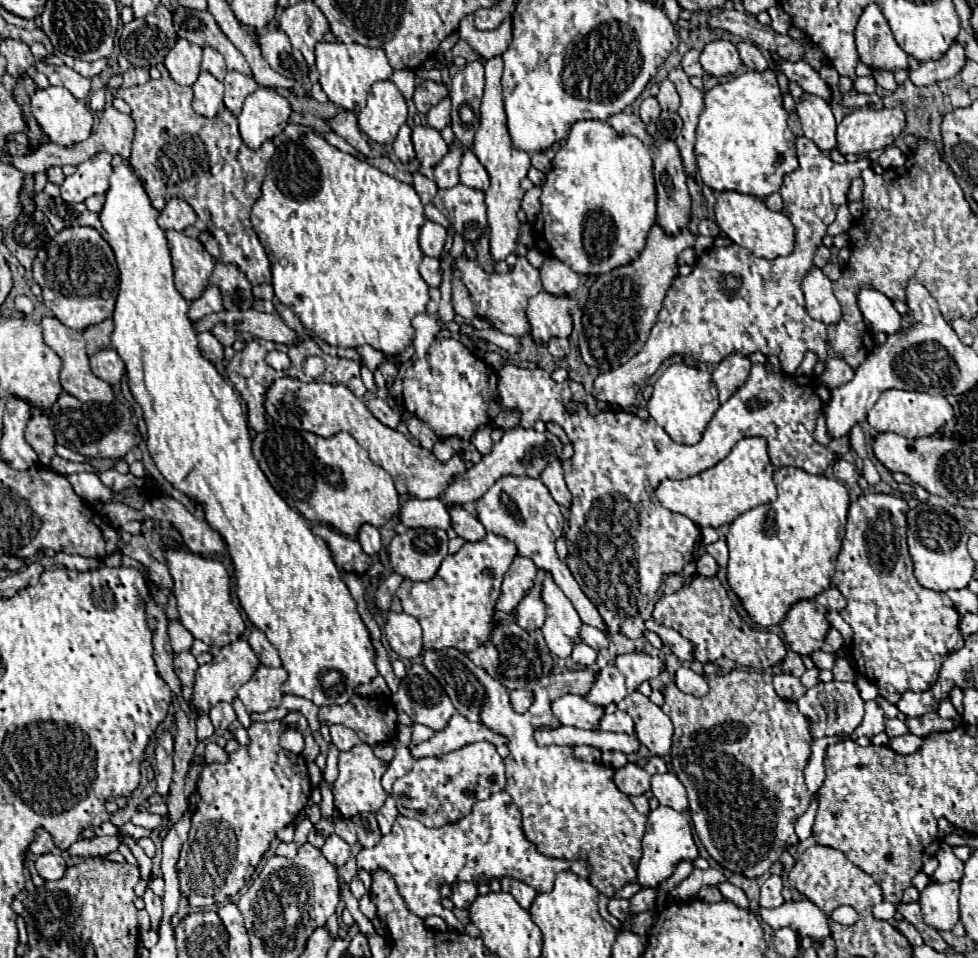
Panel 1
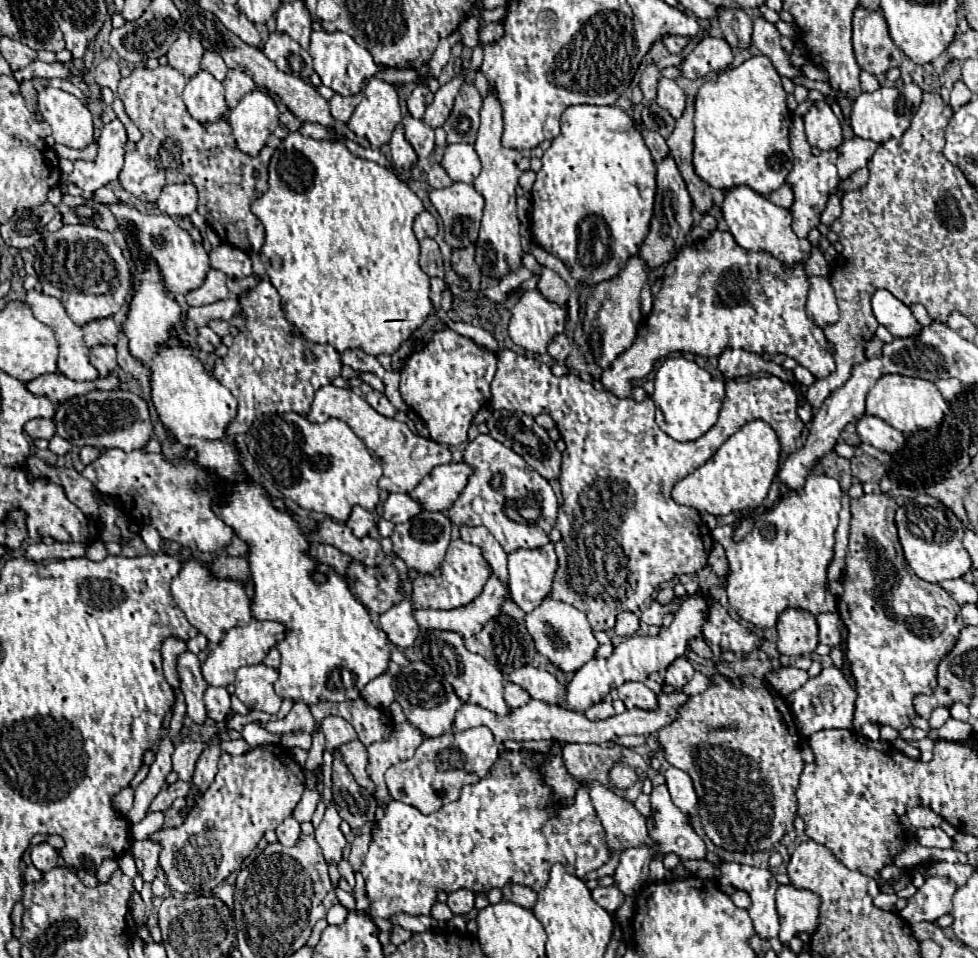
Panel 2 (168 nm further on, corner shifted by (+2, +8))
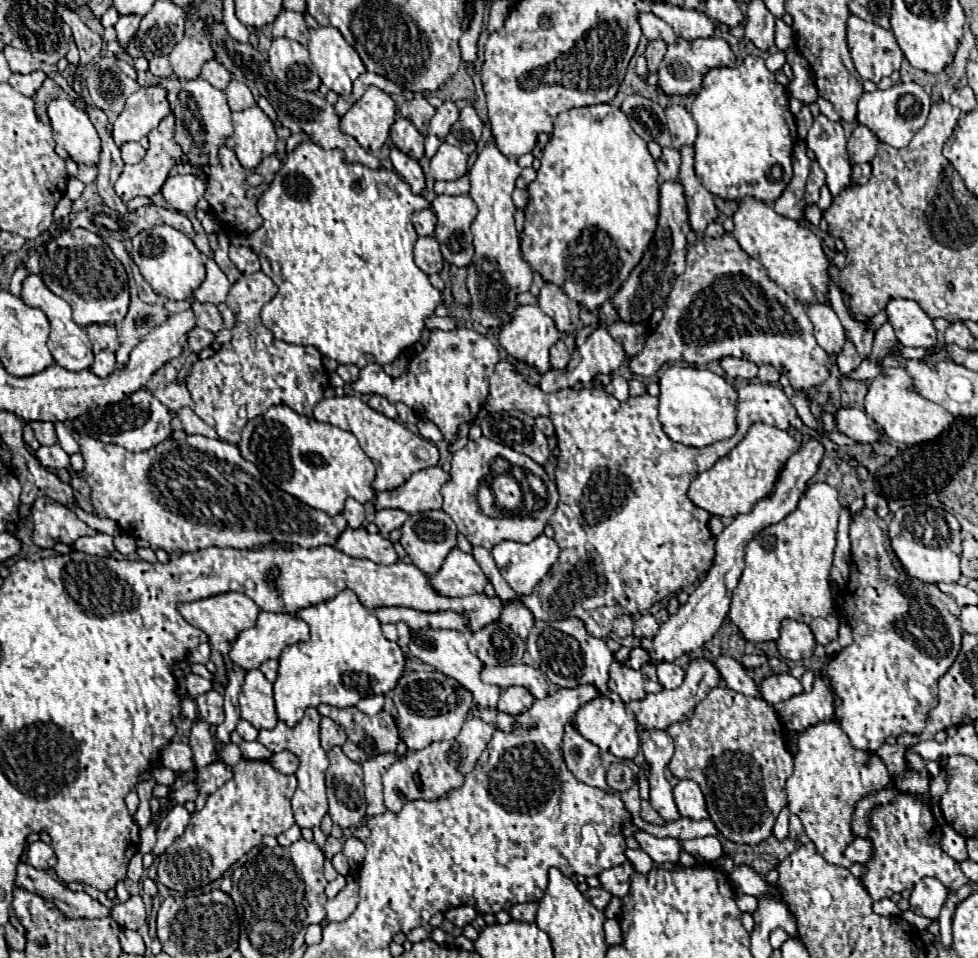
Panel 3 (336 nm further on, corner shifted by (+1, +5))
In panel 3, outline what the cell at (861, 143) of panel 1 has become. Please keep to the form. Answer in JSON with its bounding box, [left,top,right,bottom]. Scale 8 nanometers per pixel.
[857,83,931,147]

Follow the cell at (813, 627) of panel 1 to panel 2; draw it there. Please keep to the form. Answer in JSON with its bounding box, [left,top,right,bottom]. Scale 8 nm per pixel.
[778,608,818,656]

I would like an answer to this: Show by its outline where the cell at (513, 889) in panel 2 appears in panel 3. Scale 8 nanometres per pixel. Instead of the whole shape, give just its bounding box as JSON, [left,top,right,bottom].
[509,903,537,923]

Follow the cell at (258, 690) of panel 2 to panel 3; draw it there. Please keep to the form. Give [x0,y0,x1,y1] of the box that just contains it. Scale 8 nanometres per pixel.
[239,669,277,729]

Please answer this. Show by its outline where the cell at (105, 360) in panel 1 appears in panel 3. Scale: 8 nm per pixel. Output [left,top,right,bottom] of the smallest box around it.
[91,351,115,377]

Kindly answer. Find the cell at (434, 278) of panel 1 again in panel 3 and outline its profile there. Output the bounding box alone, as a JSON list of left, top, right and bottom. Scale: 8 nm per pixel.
[415,237,443,273]

